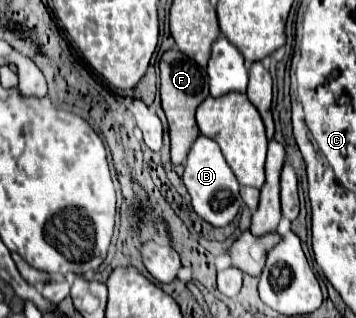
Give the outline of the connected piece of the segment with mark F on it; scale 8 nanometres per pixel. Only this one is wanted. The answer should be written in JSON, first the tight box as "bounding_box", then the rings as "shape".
{"bounding_box":[160,48,208,164],"shape":[[[178,48],[166,50],[160,58],[160,96],[162,108],[168,118],[168,132],[170,132],[170,156],[174,164],[182,164],[192,142],[198,138],[200,130],[194,120],[194,112],[198,104],[208,96],[208,76],[206,70],[200,68],[192,58],[182,54]]]}

